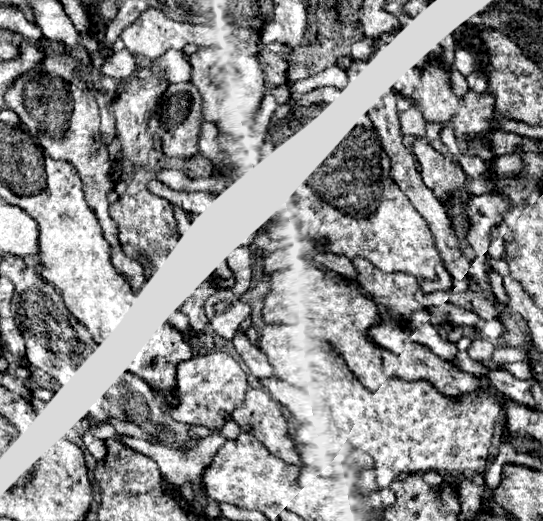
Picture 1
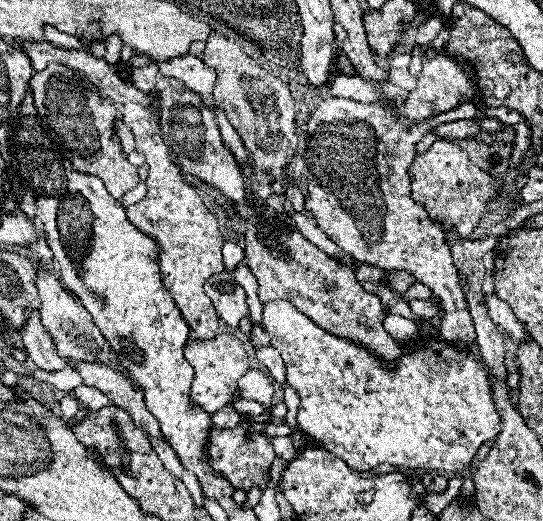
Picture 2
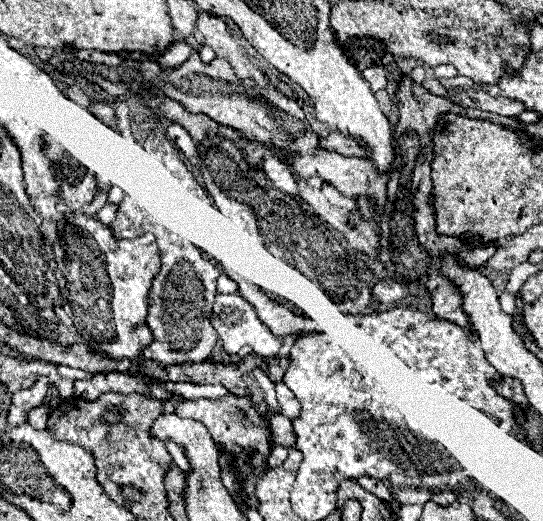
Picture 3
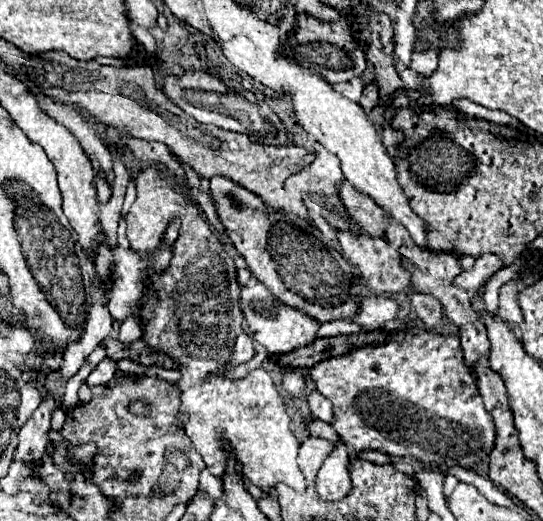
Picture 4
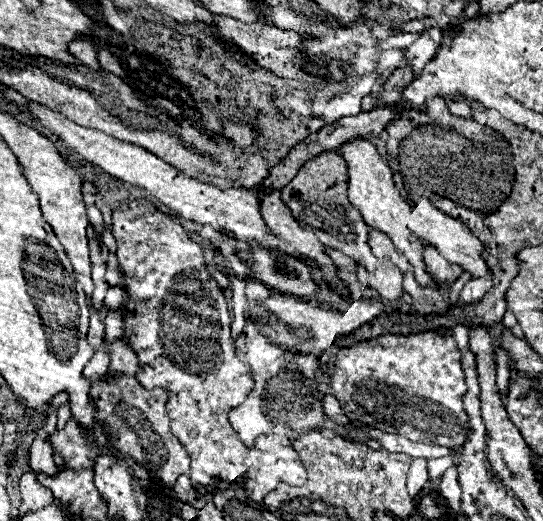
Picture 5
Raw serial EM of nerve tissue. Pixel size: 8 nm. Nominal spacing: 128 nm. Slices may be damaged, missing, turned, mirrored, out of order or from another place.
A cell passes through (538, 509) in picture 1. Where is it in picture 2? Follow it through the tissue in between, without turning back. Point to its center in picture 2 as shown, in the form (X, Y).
(516, 487)

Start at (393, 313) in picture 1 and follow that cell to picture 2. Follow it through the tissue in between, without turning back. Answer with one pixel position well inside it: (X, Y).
(399, 281)

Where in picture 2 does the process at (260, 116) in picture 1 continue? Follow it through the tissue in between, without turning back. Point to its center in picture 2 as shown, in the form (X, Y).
(294, 199)

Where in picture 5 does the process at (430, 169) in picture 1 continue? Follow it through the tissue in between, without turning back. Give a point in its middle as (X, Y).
(532, 216)

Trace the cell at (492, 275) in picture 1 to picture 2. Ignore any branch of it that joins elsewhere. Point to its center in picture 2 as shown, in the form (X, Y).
(500, 313)

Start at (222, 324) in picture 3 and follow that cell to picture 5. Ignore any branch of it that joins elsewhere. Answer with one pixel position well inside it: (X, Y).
(284, 337)

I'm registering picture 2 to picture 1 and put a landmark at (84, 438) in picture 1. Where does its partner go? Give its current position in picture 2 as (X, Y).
(81, 414)

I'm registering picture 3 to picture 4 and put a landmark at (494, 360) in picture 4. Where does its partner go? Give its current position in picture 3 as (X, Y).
(492, 345)

